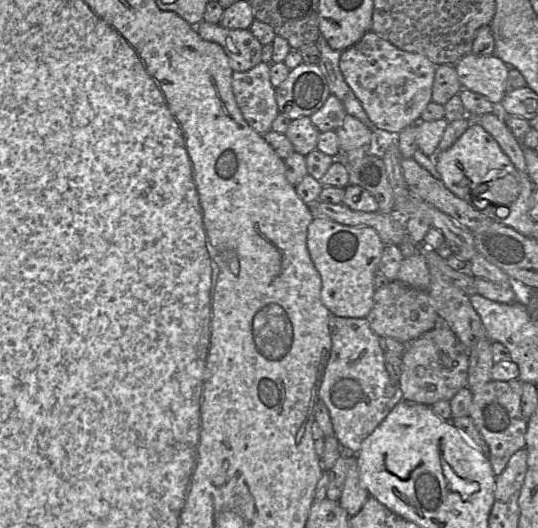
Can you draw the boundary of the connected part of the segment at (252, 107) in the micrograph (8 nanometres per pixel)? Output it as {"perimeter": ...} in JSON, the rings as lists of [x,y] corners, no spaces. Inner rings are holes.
{"perimeter":[[[259,63],[245,72],[233,72],[232,89],[236,103],[248,125],[262,136],[271,131],[271,125],[279,115],[275,90],[270,82],[270,64]]]}

